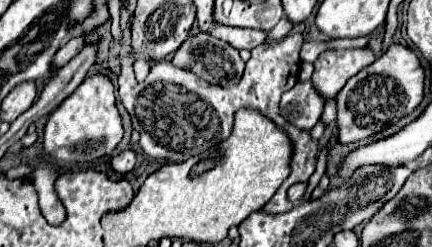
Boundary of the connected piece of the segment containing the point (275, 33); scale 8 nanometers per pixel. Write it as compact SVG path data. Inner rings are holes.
M281 17L281 21L269 31L269 39L271 41L279 41L283 37L287 37L291 33L291 21L287 17Z

